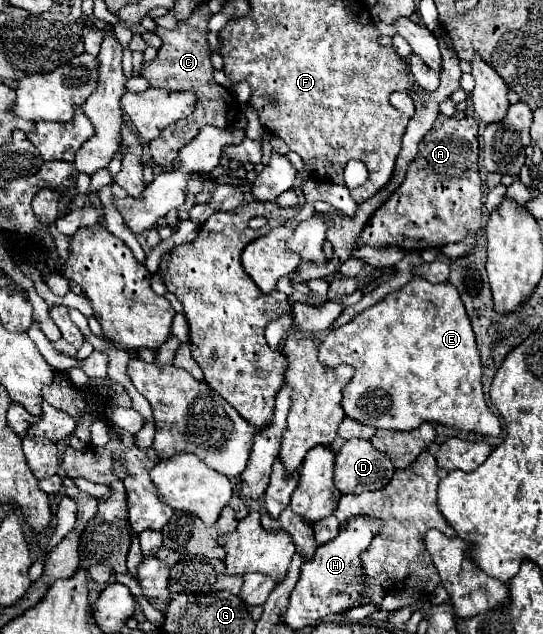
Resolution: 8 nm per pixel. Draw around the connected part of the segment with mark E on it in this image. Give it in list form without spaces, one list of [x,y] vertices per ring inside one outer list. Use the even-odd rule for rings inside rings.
[[[414,278],[398,292],[384,296],[378,304],[356,314],[350,322],[330,328],[320,344],[322,364],[338,366],[350,364],[356,368],[354,378],[344,388],[344,412],[346,416],[366,422],[374,428],[388,430],[414,430],[420,422],[440,422],[458,430],[476,434],[498,436],[500,420],[486,406],[482,392],[482,364],[476,348],[476,338],[460,300],[458,290],[452,284],[430,284],[424,278]]]

